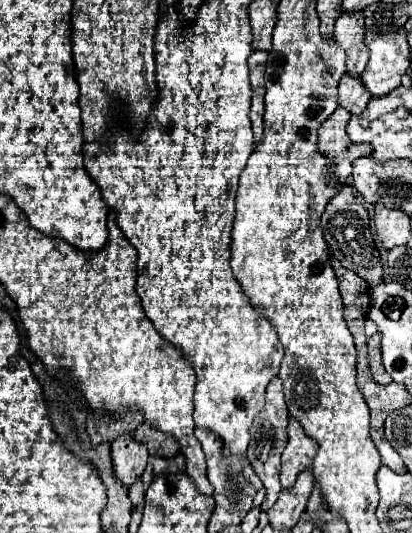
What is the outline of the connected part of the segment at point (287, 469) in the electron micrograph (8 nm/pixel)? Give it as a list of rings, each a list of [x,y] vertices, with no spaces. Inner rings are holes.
[[[290,418],[288,424],[288,446],[282,452],[282,468],[280,468],[280,482],[282,488],[290,488],[294,486],[298,474],[306,468],[310,468],[316,452],[318,452],[318,444],[314,440],[310,440],[306,436],[306,432],[302,430],[302,426]]]

